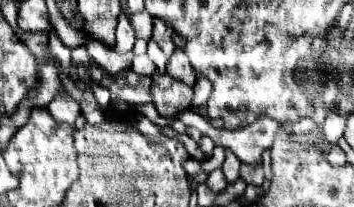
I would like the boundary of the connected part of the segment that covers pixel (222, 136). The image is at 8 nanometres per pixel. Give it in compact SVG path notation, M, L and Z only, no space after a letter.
M261 116L253 124L235 130L213 128L207 122L201 124L201 132L205 136L209 136L215 144L231 150L241 162L249 164L261 160L261 152L273 144L279 128L281 124L277 120L271 120L269 116Z

